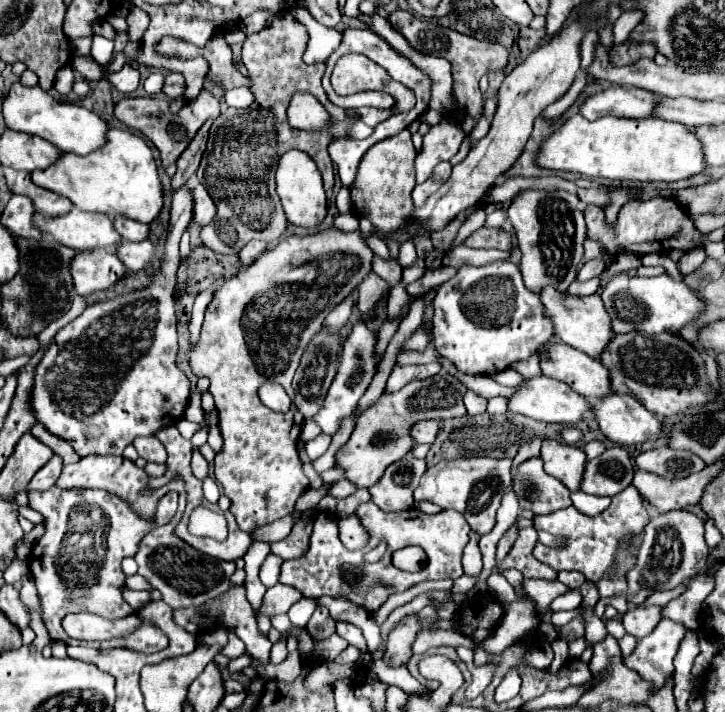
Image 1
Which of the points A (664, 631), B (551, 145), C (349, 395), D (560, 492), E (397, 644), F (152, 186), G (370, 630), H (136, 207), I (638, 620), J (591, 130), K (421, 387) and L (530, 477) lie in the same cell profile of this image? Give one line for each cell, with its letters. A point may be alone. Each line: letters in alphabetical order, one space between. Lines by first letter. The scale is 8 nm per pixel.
A
B J
C
D L
E
F H
G
I
K

